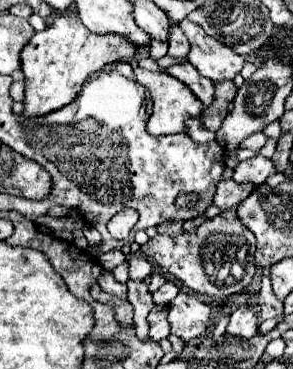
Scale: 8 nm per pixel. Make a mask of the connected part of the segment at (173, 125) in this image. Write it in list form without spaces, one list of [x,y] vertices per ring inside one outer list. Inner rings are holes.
[[[135,67],[135,77],[141,85],[145,85],[151,93],[153,99],[153,113],[147,121],[147,131],[151,135],[171,135],[171,133],[181,133],[187,129],[187,121],[193,117],[199,117],[205,107],[201,107],[199,99],[185,87],[179,79],[167,75],[167,73],[151,73],[147,69]]]

